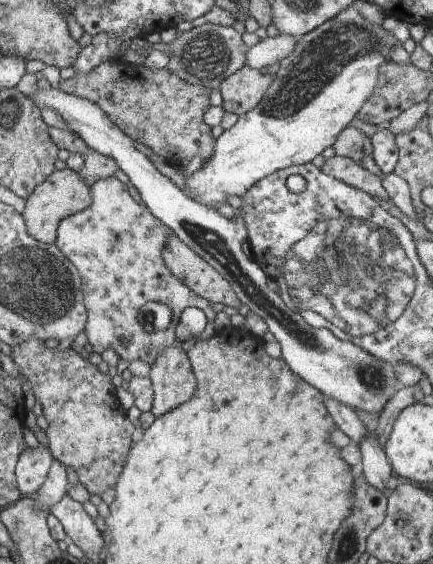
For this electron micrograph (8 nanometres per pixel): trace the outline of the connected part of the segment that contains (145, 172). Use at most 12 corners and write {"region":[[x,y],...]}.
{"region":[[30,97],[112,157],[143,203],[257,312],[290,370],[379,416],[394,366],[310,326],[244,253],[247,228],[192,200],[95,103]]}

